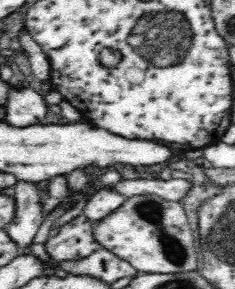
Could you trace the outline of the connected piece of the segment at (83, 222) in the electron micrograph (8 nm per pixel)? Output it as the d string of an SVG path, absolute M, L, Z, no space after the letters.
M84 215L60 226L56 235L49 236L42 243L48 256L56 263L67 261L78 261L88 257L97 249L100 244L92 236L93 221Z

